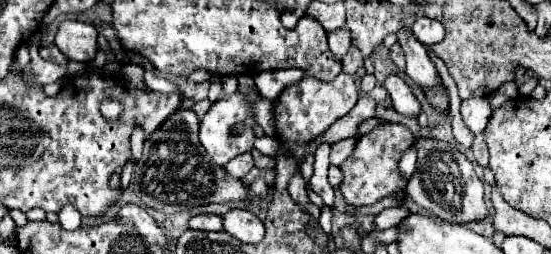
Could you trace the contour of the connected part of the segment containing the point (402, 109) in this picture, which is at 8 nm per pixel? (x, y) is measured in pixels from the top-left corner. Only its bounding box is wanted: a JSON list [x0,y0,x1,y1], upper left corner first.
[383,75,421,117]

